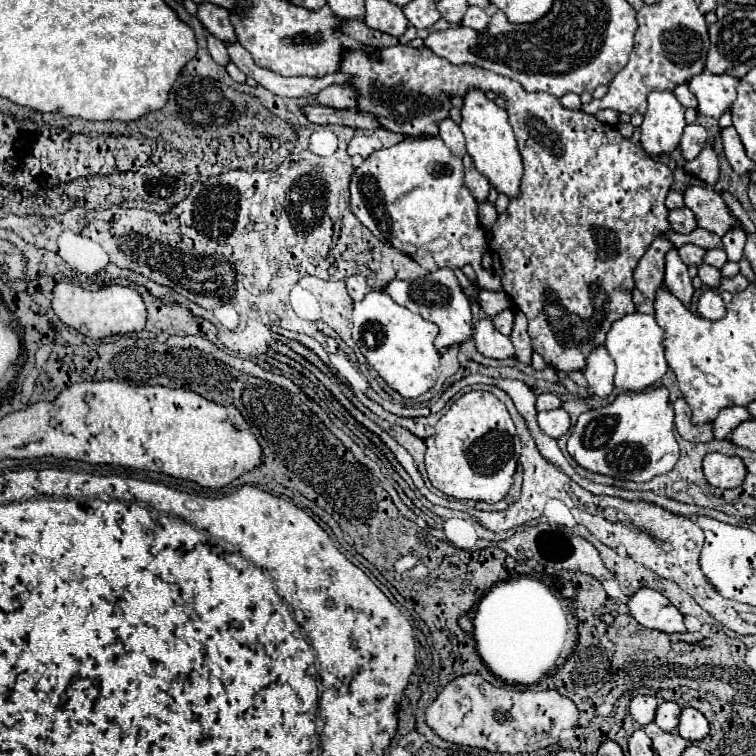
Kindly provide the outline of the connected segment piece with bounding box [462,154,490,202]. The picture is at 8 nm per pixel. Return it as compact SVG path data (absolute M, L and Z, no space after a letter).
M468 154L462 158L462 162L464 162L464 172L466 172L466 176L464 176L466 188L472 192L476 202L484 202L488 198L488 190L490 190L490 184L486 180L486 176L482 176L476 170L476 166L474 166L474 162L472 162L472 158Z

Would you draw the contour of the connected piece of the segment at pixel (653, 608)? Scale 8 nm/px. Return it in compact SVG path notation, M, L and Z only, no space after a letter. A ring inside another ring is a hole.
M640 588L634 596L628 598L628 608L644 628L654 628L664 634L686 632L684 614L656 590Z

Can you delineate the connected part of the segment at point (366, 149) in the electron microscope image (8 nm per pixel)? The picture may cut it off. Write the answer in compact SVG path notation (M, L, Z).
M356 134L352 140L350 140L350 144L348 144L348 148L346 148L346 152L350 154L350 156L362 156L362 158L368 158L372 152L376 152L376 150L380 150L382 148L382 142L374 136L374 134Z

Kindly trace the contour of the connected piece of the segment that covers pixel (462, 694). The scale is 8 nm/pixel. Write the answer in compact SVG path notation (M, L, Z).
M478 674L458 676L448 682L424 712L426 724L452 744L484 748L490 752L534 752L560 740L560 732L578 722L576 704L556 690L508 690L486 682Z

